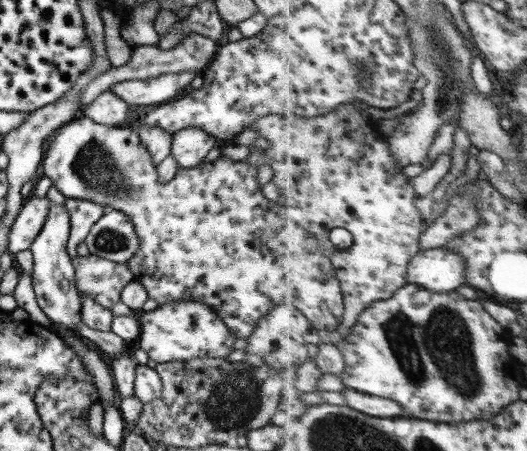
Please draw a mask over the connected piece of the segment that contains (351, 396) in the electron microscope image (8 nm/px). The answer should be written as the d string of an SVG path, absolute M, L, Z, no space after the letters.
M343 389L346 404L353 409L361 410L362 413L373 417L389 418L397 415L409 415L398 401L391 398L379 397L362 391Z

